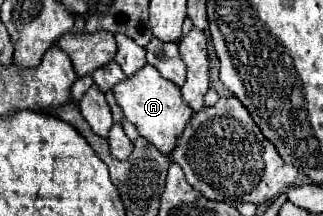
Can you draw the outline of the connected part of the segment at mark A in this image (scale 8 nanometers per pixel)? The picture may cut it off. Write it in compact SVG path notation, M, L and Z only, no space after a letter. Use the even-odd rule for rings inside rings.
M149 64L139 68L133 76L119 82L113 88L113 96L117 100L117 106L123 112L123 118L133 122L135 128L139 130L139 134L145 140L149 140L151 144L155 144L165 154L169 154L175 148L175 142L177 142L179 134L183 132L185 124L193 116L193 110L183 100L181 90L175 84L171 84L169 80L165 80L159 74L159 70L149 66Z

